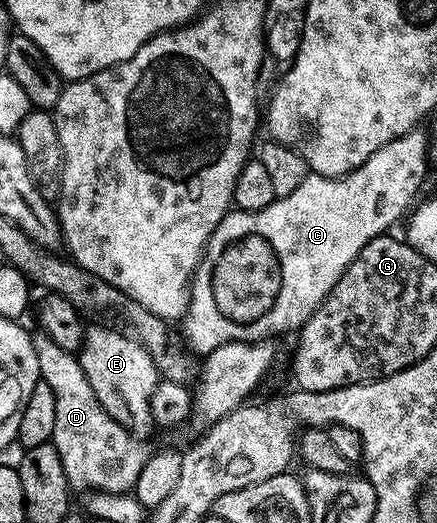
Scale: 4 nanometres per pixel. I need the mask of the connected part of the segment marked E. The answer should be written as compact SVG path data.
M96 326L85 328L84 347L78 356L80 370L86 375L98 403L112 418L137 439L148 439L154 424L151 417L151 396L158 382L156 364L150 359L146 347L133 339L127 332L115 333L115 328Z

